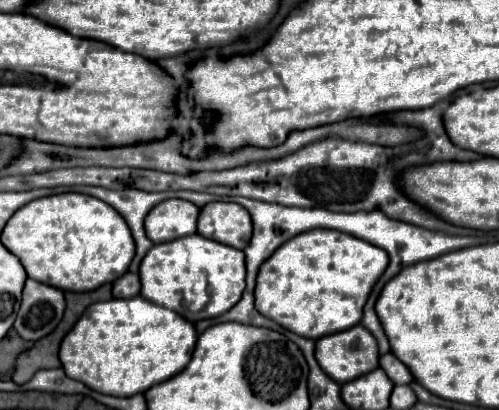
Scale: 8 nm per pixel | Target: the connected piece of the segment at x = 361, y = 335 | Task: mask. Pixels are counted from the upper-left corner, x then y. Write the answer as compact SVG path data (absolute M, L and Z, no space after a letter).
M358 324L344 332L336 332L336 334L322 336L320 340L316 340L316 360L318 360L320 368L324 368L324 372L328 372L328 376L332 376L332 380L336 380L338 384L346 384L346 382L378 368L378 344L376 344L376 338L372 336L372 332L366 330L362 324Z

